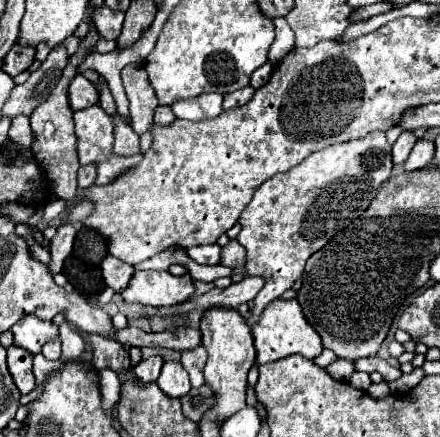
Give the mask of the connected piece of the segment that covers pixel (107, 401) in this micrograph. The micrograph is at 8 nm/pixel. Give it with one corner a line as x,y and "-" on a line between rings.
109,368
101,370
101,398
103,398
103,408
105,412
113,418
111,414
111,408
115,402
119,402
119,380
117,380
117,374

